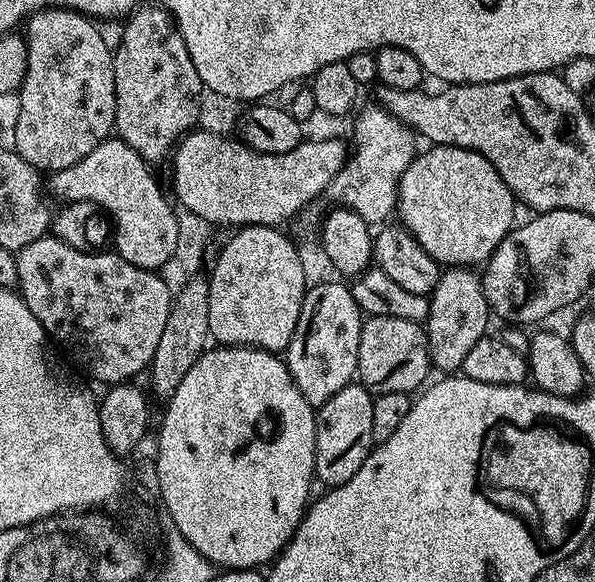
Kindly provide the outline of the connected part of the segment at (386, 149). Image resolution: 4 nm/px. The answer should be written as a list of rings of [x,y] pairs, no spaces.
[[[364,107],[357,112],[358,120],[354,119],[352,123],[352,147],[358,152],[355,155],[353,152],[347,158],[340,173],[332,177],[332,185],[328,185],[324,195],[325,198],[331,199],[331,204],[355,211],[357,215],[364,217],[366,223],[382,225],[389,220],[386,219],[389,215],[391,218],[395,214],[398,186],[404,177],[404,169],[408,169],[416,154],[416,136],[409,127],[389,115],[383,107]]]

